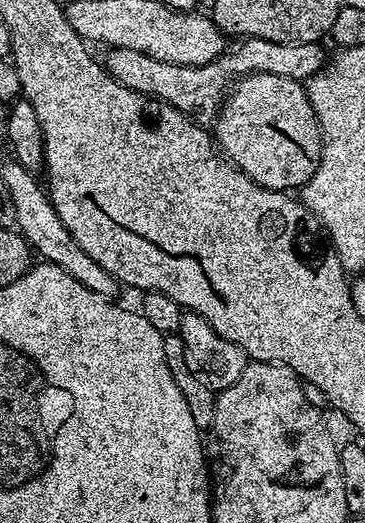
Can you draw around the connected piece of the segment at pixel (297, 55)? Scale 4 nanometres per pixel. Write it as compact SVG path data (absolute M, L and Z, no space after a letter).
M247 38L240 44L243 45L239 52L228 51L213 62L201 66L177 66L173 62L157 62L157 58L149 58L149 54L140 54L138 50L113 48L106 53L108 56L105 67L118 84L125 85L129 90L172 104L178 112L200 112L207 116L210 112L215 114L222 109L229 89L244 76L264 72L306 82L313 73L320 72L325 63L322 43L282 44Z

